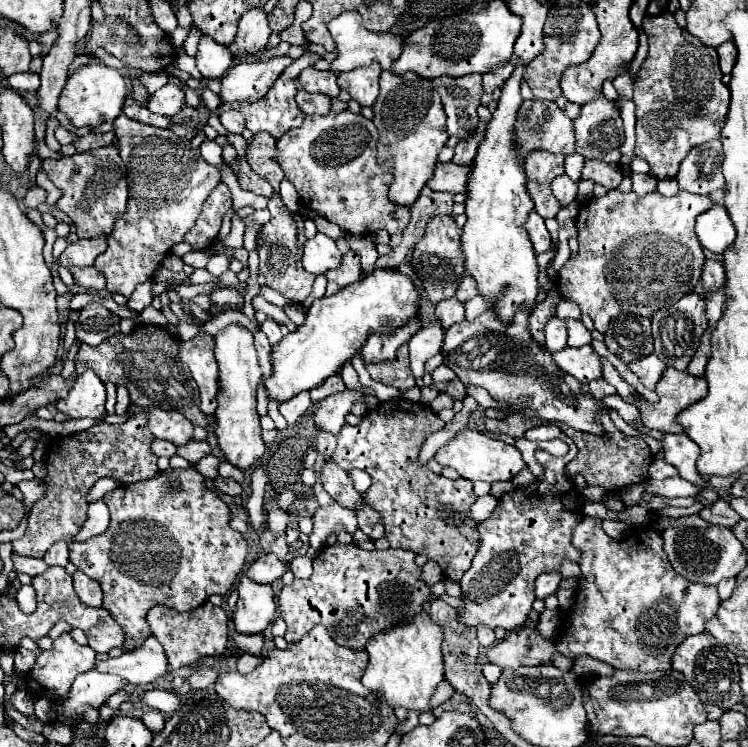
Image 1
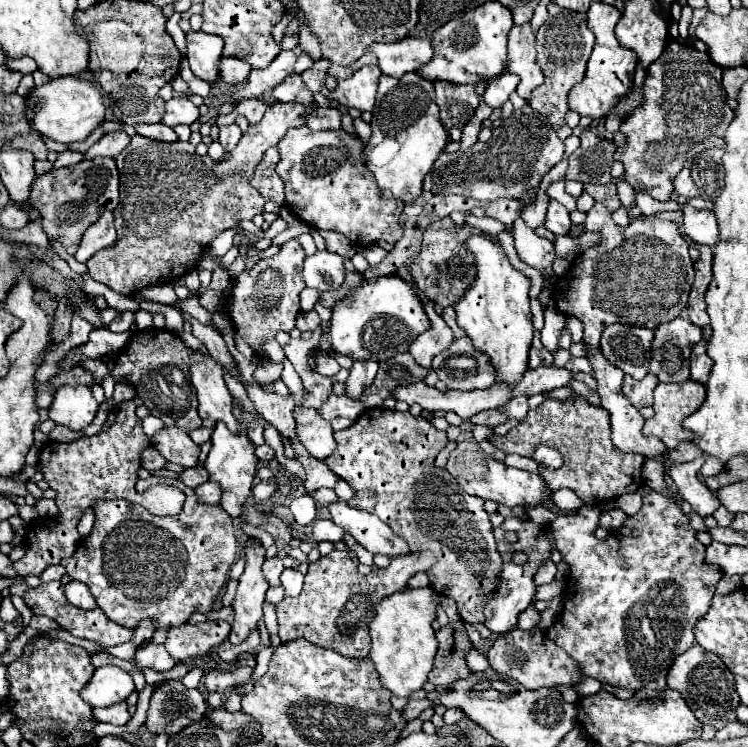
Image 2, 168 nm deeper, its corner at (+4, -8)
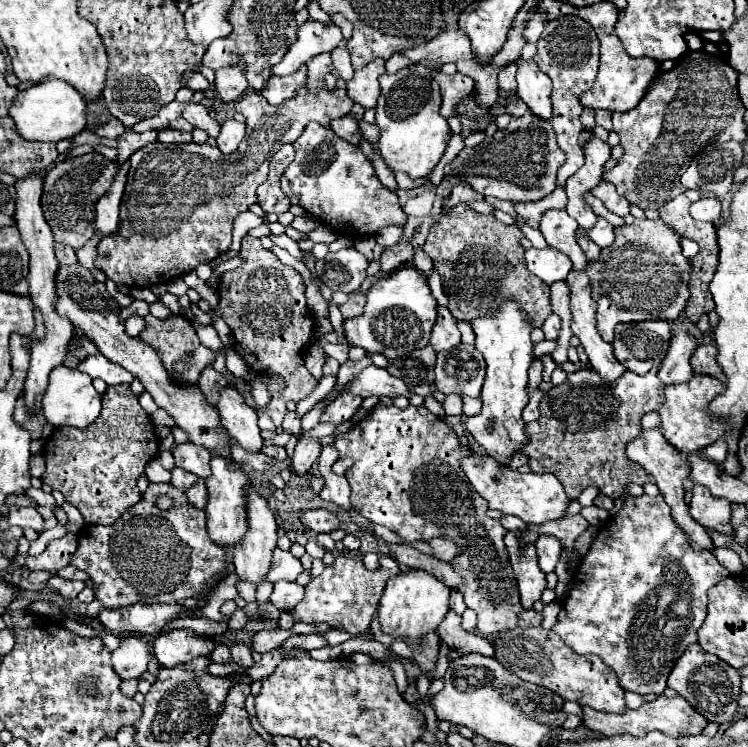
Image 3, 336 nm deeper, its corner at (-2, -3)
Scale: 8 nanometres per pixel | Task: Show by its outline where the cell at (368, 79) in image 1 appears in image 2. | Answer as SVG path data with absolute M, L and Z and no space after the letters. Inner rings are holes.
M364 65L350 77L338 81L338 89L332 93L332 97L336 97L344 107L372 111L380 75L382 71L378 65Z

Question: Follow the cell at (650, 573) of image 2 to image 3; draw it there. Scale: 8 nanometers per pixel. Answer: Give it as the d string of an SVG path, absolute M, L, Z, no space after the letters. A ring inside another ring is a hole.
M642 494L638 498L626 498L624 500L624 506L620 508L620 512L616 514L616 518L610 518L606 526L600 528L598 536L594 538L594 542L590 544L590 550L588 554L580 560L580 566L576 570L576 574L572 576L572 588L568 592L568 598L560 604L560 614L558 614L558 622L556 626L552 628L576 654L596 654L600 656L606 666L610 666L616 676L618 676L618 682L624 690L632 690L632 692L638 692L638 694L648 694L648 692L654 692L654 694L662 694L666 690L666 680L668 680L668 674L672 672L672 666L676 664L676 660L684 654L684 650L694 644L698 640L698 628L702 626L704 618L706 618L706 606L708 606L708 590L712 586L716 586L718 582L722 582L724 578L728 578L730 572L716 560L716 556L712 552L696 552L692 550L692 546L688 546L688 538L684 538L684 530L680 530L680 526L676 526L672 514L670 514L670 506L664 502L664 496L658 494L654 498ZM654 590L672 590L674 594L674 600L668 604L668 606L654 606Z

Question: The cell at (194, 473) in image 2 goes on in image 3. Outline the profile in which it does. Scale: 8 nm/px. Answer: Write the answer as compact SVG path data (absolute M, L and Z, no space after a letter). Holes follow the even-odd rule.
M174 468L172 470L172 484L174 486L178 486L178 488L184 488L184 490L188 490L188 488L192 488L194 484L196 484L196 476L194 474L188 474L188 470L180 470L180 468Z

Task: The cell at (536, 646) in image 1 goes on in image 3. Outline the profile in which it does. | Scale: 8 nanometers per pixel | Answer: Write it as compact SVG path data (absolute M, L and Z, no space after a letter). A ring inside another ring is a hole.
M542 626L536 628L512 628L496 638L494 658L512 674L520 676L524 682L540 684L564 700L576 700L582 706L604 712L624 712L624 690L618 684L616 674L598 656L580 656L568 648L558 634Z

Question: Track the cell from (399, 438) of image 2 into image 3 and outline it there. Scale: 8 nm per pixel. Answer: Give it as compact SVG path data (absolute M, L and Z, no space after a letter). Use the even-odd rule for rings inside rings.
M376 404L372 412L358 424L354 424L346 434L334 440L334 448L338 450L340 458L352 458L354 464L346 472L346 480L352 488L350 502L352 506L372 522L378 522L392 532L396 532L406 542L416 540L432 540L432 538L448 538L460 546L460 554L450 562L452 568L464 578L464 586L460 592L468 608L476 610L478 614L478 632L484 636L494 636L510 628L528 628L540 626L542 614L534 610L524 610L520 606L520 596L516 590L514 572L510 568L510 558L504 546L506 528L500 520L488 518L488 502L472 488L466 474L460 470L460 458L464 456L462 446L458 446L456 432L444 424L438 416L434 416L428 408L408 406L404 410L396 406Z

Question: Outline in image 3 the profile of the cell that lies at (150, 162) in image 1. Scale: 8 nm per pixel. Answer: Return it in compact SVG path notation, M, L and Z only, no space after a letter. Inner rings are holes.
M320 54L312 58L306 66L310 74L306 86L300 90L296 98L290 98L280 106L268 104L258 92L246 92L236 100L236 112L242 112L246 116L246 136L238 146L240 150L232 154L220 154L218 148L196 142L170 146L154 142L136 150L136 154L132 154L132 158L128 160L130 170L124 190L124 202L120 204L120 228L108 238L100 240L94 266L100 268L118 286L148 288L152 284L168 284L176 278L182 278L198 264L208 264L216 256L224 254L232 244L234 218L240 212L246 212L252 204L256 204L256 188L268 176L268 164L272 154L282 144L292 144L302 134L308 122L330 126L332 118L346 116L354 104L346 94L344 80L338 80L336 90L328 90L324 84L324 76L332 68L330 54Z

